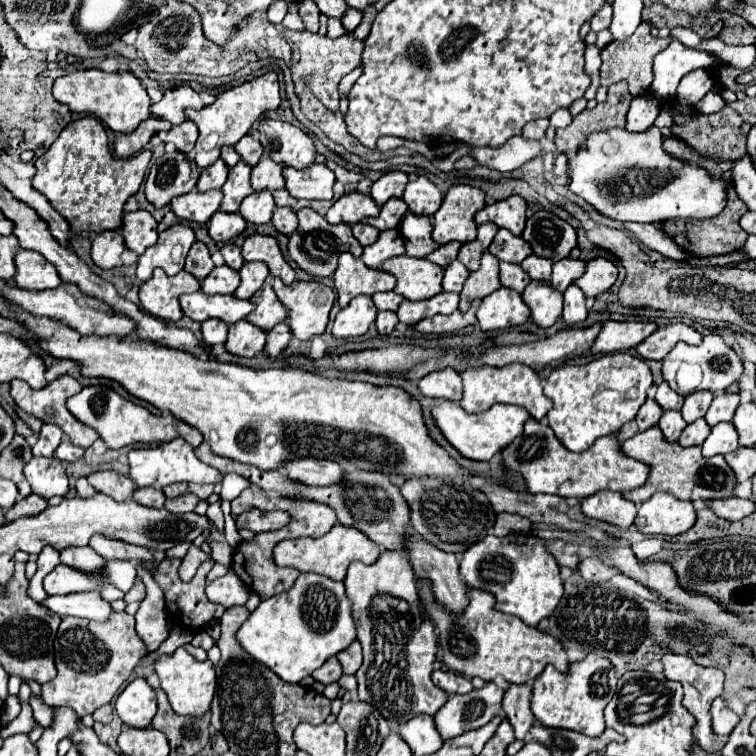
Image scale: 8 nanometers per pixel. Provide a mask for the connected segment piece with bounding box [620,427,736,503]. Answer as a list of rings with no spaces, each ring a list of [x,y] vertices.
[[[652,427],[644,433],[636,433],[632,439],[624,441],[620,445],[622,453],[626,457],[638,459],[642,463],[646,463],[650,467],[650,477],[646,479],[646,485],[624,493],[622,497],[630,499],[632,503],[642,503],[646,501],[652,493],[656,491],[666,491],[676,495],[678,499],[688,499],[688,501],[696,501],[696,499],[724,499],[730,497],[736,479],[732,469],[726,465],[722,455],[704,459],[700,453],[700,447],[680,447],[678,443],[668,443],[662,437],[662,431],[658,427]]]

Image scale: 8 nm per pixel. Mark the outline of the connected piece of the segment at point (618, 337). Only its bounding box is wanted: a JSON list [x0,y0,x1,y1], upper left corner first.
[584,321,656,355]

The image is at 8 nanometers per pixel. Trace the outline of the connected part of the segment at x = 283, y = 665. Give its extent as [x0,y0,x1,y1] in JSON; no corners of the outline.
[236,573,356,683]

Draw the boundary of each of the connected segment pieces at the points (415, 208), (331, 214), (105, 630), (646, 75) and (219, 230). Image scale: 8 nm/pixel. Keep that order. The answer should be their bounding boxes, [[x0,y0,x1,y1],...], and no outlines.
[[404,177,442,215],[326,193,380,225],[42,611,144,717],[600,23,670,95],[208,213,246,243]]

